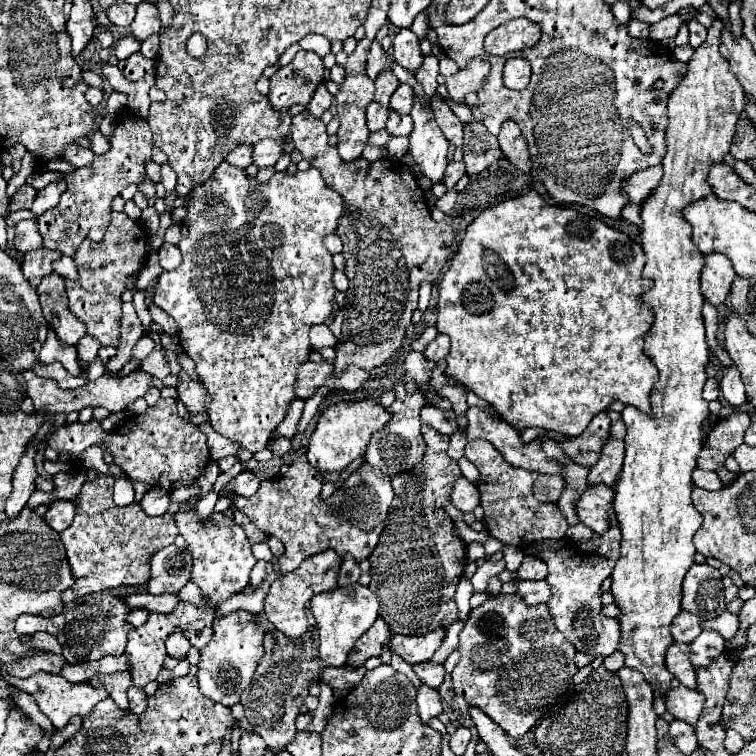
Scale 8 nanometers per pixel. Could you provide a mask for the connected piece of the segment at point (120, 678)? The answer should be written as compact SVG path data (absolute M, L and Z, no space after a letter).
M113 672L113 674L95 674L87 682L89 686L101 686L109 692L109 696L117 702L121 710L129 710L129 700L127 700L127 688L131 686L131 676L127 672Z

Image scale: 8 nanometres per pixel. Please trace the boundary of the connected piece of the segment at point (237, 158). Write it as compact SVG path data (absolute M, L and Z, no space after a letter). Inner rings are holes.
M239 146L225 156L225 162L229 162L231 166L237 166L237 168L247 168L253 162L251 150L253 150L253 146Z

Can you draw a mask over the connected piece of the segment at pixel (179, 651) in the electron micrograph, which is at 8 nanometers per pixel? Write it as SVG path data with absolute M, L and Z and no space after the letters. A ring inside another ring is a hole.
M177 630L175 634L169 634L169 636L171 636L171 638L167 638L167 642L165 642L167 654L169 654L169 656L175 656L175 658L185 658L187 652L189 652L189 648L191 648L189 640L183 636L181 630Z

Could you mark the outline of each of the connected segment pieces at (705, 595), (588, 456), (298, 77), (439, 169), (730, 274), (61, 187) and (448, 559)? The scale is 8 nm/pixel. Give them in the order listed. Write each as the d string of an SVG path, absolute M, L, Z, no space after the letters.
M693 564L683 582L681 606L701 620L713 620L723 614L725 598L719 570L709 564Z
M599 412L593 416L593 420L589 422L589 426L583 434L579 434L575 438L557 440L557 444L567 454L567 458L571 458L575 464L591 468L599 460L601 450L611 436L609 428L611 428L611 420L609 420L607 412Z
M299 50L291 64L279 68L269 80L269 104L275 110L289 110L295 104L307 106L315 94L317 84L323 80L323 58L315 52Z
M417 98L411 110L413 118L413 132L411 132L411 146L409 154L415 158L423 176L427 176L433 184L443 180L447 168L447 150L449 140L439 130L431 108L425 108Z
M723 254L705 256L705 268L701 272L701 292L707 302L719 306L725 302L731 284L735 278L735 270L731 260L723 258Z
M65 180L51 182L43 190L39 190L37 198L33 202L33 208L31 208L31 212L35 214L35 218L39 218L41 214L45 214L47 210L53 210L59 204L59 198L61 198L63 192L65 192Z
M429 426L421 428L423 438L427 442L425 458L411 474L399 474L391 480L395 498L391 502L391 510L383 528L383 534L379 538L379 544L375 546L373 554L369 556L371 562L371 584L369 588L379 600L379 614L383 620L387 620L393 634L427 634L431 630L443 628L447 630L451 622L458 620L458 609L455 608L455 588L459 578L463 576L465 564L467 564L467 544L455 536L455 524L445 512L445 504L451 502L451 490L457 478L461 478L461 468L453 458L447 456L449 448L449 436L435 432Z

